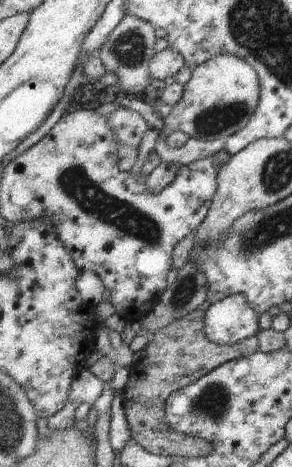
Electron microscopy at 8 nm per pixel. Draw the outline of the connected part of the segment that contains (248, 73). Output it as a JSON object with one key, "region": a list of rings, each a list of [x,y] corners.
{"region":[[[228,54],[212,58],[210,61],[192,69],[191,80],[184,84],[183,98],[177,104],[174,104],[170,115],[165,118],[165,126],[159,137],[165,141],[171,133],[183,131],[197,140],[221,139],[225,142],[226,139],[243,130],[249,124],[260,101],[260,90],[259,75],[254,66],[251,66],[246,60]]]}

